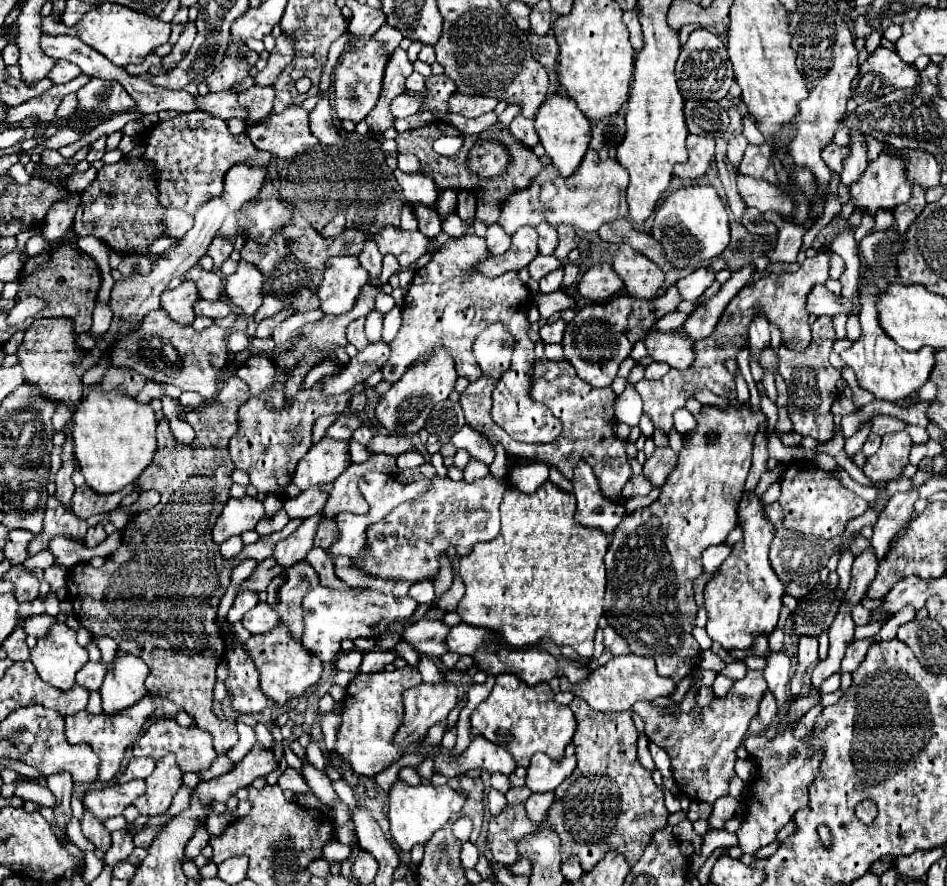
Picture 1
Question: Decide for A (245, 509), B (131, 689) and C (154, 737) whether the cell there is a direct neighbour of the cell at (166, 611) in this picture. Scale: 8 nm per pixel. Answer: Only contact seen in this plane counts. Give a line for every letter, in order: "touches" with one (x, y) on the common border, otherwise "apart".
A: touches (215, 521)
B: touches (146, 676)
C: touches (210, 735)

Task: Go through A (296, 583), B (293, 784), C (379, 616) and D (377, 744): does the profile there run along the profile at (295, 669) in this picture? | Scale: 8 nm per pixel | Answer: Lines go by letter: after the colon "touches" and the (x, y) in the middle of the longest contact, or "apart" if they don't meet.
A: touches (288, 633)
B: apart
C: touches (310, 652)
D: apart

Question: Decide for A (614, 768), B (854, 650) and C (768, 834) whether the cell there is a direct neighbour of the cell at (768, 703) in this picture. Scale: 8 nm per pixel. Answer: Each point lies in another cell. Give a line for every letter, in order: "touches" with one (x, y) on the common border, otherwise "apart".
A: apart
B: apart
C: touches (756, 734)

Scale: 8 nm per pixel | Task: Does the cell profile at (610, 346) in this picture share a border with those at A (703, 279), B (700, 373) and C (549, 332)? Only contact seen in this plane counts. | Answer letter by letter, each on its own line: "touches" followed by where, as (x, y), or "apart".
A: touches (678, 291)
B: apart
C: touches (563, 333)

